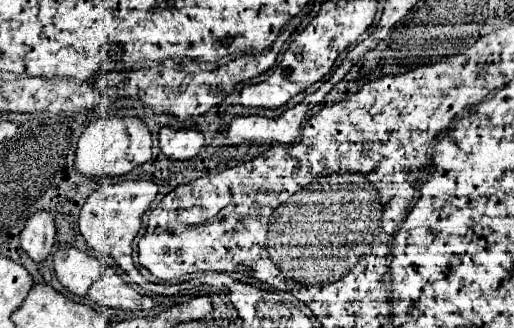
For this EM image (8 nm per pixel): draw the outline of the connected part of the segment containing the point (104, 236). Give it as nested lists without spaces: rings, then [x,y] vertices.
[[[118,181],[114,185],[102,185],[96,191],[88,195],[80,209],[80,219],[78,227],[82,237],[86,239],[88,247],[94,251],[100,251],[104,255],[114,257],[114,261],[132,277],[136,285],[140,285],[148,293],[156,295],[174,295],[174,285],[160,285],[160,283],[150,283],[144,279],[144,275],[136,269],[134,259],[132,259],[132,239],[138,235],[140,229],[140,215],[150,207],[154,197],[158,195],[158,185],[152,181]]]

